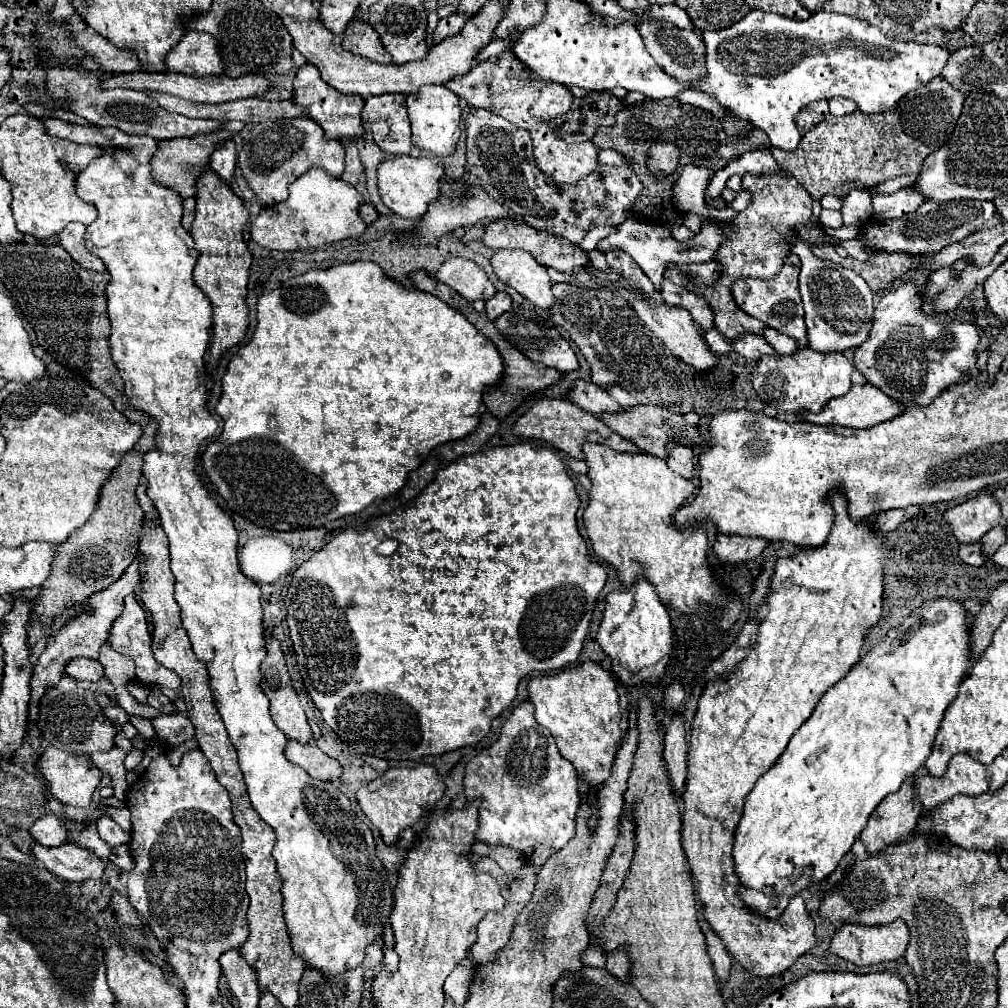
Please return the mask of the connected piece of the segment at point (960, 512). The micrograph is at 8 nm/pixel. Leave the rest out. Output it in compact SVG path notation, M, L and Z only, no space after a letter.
M979 491L975 497L949 509L943 519L953 527L961 543L975 543L995 525L1001 523L1001 505L989 491Z

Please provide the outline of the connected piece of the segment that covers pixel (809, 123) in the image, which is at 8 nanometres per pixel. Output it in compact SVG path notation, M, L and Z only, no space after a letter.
M815 101L811 105L807 105L807 109L803 109L803 113L799 113L799 121L795 121L799 125L799 129L803 129L803 133L807 133L813 125L821 123L825 117L829 115L829 105L827 101Z

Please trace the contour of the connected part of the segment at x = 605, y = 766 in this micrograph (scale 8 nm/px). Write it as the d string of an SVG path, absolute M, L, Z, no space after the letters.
M585 661L583 665L563 669L555 675L531 677L527 683L527 691L529 691L529 701L535 705L537 723L543 725L545 729L549 729L549 733L557 741L561 755L575 765L579 779L589 783L591 789L599 787L599 783L603 783L609 777L609 771L615 761L615 755L617 755L617 749L621 743L621 735L623 735L623 731L619 727L621 725L621 713L619 713L619 705L617 705L619 693L617 693L617 683L615 683L611 671L605 671L599 663Z

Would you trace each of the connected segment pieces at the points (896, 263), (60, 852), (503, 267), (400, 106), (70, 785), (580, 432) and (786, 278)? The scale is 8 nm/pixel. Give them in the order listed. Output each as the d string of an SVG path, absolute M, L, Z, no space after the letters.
M815 247L813 253L817 257L823 257L823 259L829 259L829 261L835 261L835 263L841 263L845 267L851 267L855 273L859 273L867 285L873 289L873 291L885 291L885 289L891 289L891 283L893 279L915 279L915 281L921 281L925 283L929 279L929 271L923 269L921 265L917 265L913 261L913 255L899 255L899 253L875 253L873 261L871 263L861 263L861 261L855 261L851 257L843 259L835 253L833 247Z
M63 843L59 847L33 845L33 855L57 877L65 881L99 879L103 873L103 861L89 849L75 843Z
M499 249L491 257L491 265L499 281L519 291L535 307L547 309L553 305L551 279L547 269L539 265L527 251Z
M375 95L365 99L363 121L375 143L391 155L409 155L413 149L405 95Z
M47 747L43 751L43 755L35 763L35 769L47 781L51 795L55 799L59 799L61 803L71 805L71 807L89 807L93 791L101 781L101 771L91 765L91 761L89 761L89 757L85 753L73 755L73 753L59 751L55 747Z
M541 397L537 399L527 413L523 413L515 425L513 425L513 433L515 435L523 435L523 437L535 437L541 441L551 443L553 447L565 451L571 457L583 459L581 453L581 445L591 441L591 443L603 443L615 451L639 451L635 445L631 445L631 441L619 437L615 431L611 431L601 419L597 419L593 413L583 411L581 407L577 407L575 403L567 401L567 399L549 399L549 397Z
M791 253L779 275L775 275L771 279L753 277L739 279L733 287L735 303L747 315L763 321L767 327L773 327L773 329L781 331L783 335L793 337L795 341L803 341L807 337L807 329L805 329L803 303L801 303L801 295L799 295L799 289L797 289L797 277L799 277L799 257L795 253Z

